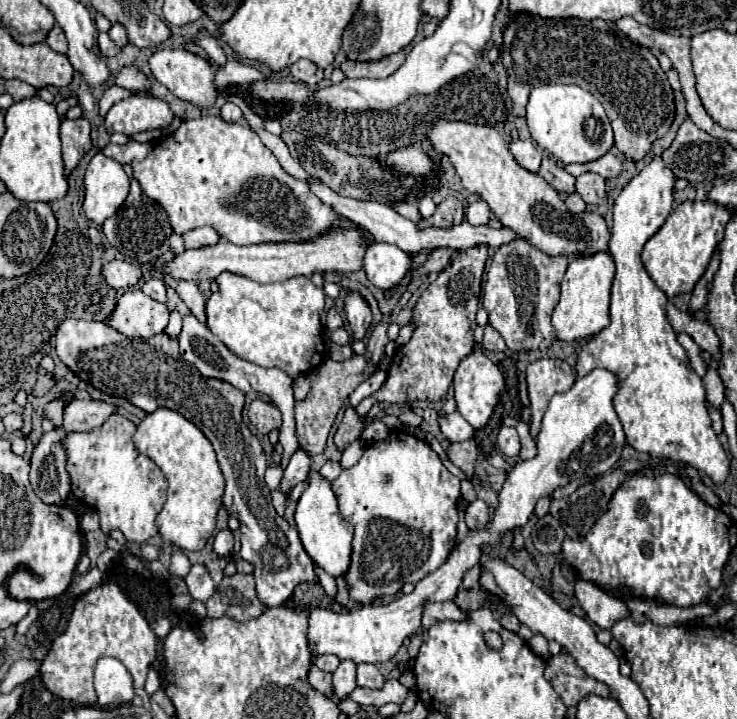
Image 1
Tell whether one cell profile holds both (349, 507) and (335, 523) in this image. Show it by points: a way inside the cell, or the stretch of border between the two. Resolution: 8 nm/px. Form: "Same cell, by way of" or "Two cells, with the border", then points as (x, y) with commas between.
Two cells, with the border (331, 483), (331, 488), (336, 496), (338, 509), (342, 517), (348, 523), (351, 523), (354, 528), (351, 562), (349, 562), (349, 569), (344, 578)

